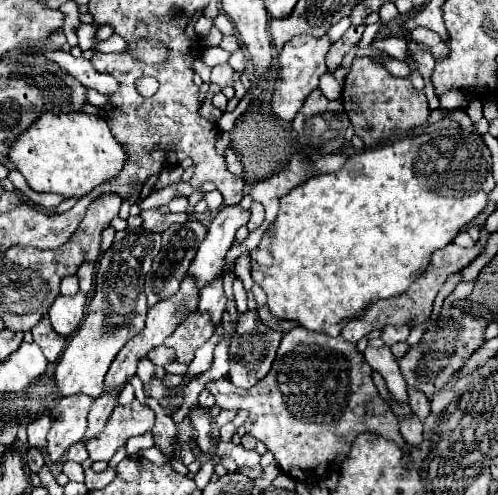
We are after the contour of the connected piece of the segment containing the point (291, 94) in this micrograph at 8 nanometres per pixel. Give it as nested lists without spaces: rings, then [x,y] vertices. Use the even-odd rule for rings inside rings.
[[[297,35],[291,41],[287,41],[287,45],[283,47],[283,51],[279,53],[279,79],[275,81],[275,89],[277,95],[273,95],[271,99],[271,109],[285,121],[293,121],[295,113],[301,109],[305,97],[317,89],[319,85],[319,77],[327,71],[325,65],[325,55],[331,47],[331,39],[329,35],[323,37],[313,37],[313,35]]]

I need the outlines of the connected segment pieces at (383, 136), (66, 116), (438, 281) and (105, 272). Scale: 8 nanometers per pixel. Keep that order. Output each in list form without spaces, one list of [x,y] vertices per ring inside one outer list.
[[[367,57],[355,59],[351,65],[351,71],[343,83],[343,105],[355,135],[363,139],[367,149],[377,147],[389,137],[405,137],[411,129],[425,125],[429,117],[427,97],[419,93],[409,79],[393,77],[383,65],[377,65]]]
[[[43,113],[31,129],[9,147],[9,161],[37,193],[59,193],[63,199],[83,197],[97,185],[117,177],[125,165],[123,147],[111,135],[105,119],[87,113]]]
[[[449,243],[447,247],[437,249],[437,251],[431,255],[431,261],[429,261],[425,273],[423,273],[403,295],[397,295],[397,297],[391,297],[391,299],[381,299],[381,301],[369,305],[369,307],[363,311],[363,315],[351,319],[351,321],[345,325],[345,329],[343,329],[341,335],[347,337],[347,341],[357,343],[361,337],[369,335],[373,329],[381,329],[381,327],[385,327],[385,325],[409,325],[409,327],[413,327],[413,325],[419,325],[419,323],[427,321],[427,319],[431,317],[433,299],[435,299],[437,291],[441,289],[441,285],[445,283],[445,279],[447,279],[451,273],[455,273],[455,271],[467,267],[477,255],[479,255],[479,245],[475,245],[475,247],[471,247],[471,249],[463,249],[463,247],[457,247],[455,243]]]
[[[143,227],[115,233],[113,245],[99,259],[95,297],[89,303],[87,317],[81,321],[79,329],[71,335],[69,345],[57,363],[55,381],[61,395],[85,393],[97,399],[99,393],[103,393],[103,377],[111,361],[121,351],[121,347],[129,339],[133,339],[145,325],[147,299],[143,283],[159,249],[161,249],[161,233],[147,231]]]

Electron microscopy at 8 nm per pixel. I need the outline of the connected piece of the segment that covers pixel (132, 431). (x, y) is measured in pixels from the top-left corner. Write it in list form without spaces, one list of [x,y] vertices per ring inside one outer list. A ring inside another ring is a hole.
[[[133,401],[127,407],[117,405],[111,417],[107,419],[105,429],[97,437],[85,441],[89,459],[91,461],[109,461],[113,453],[121,445],[127,443],[129,437],[143,435],[151,431],[153,425],[155,425],[155,413],[147,405],[141,405],[139,401]]]

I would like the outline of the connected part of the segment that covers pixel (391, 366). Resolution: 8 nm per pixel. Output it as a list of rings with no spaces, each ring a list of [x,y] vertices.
[[[371,347],[363,351],[365,361],[371,365],[371,369],[379,371],[391,391],[391,395],[400,403],[408,403],[407,383],[399,371],[399,365],[391,353],[389,347]]]

